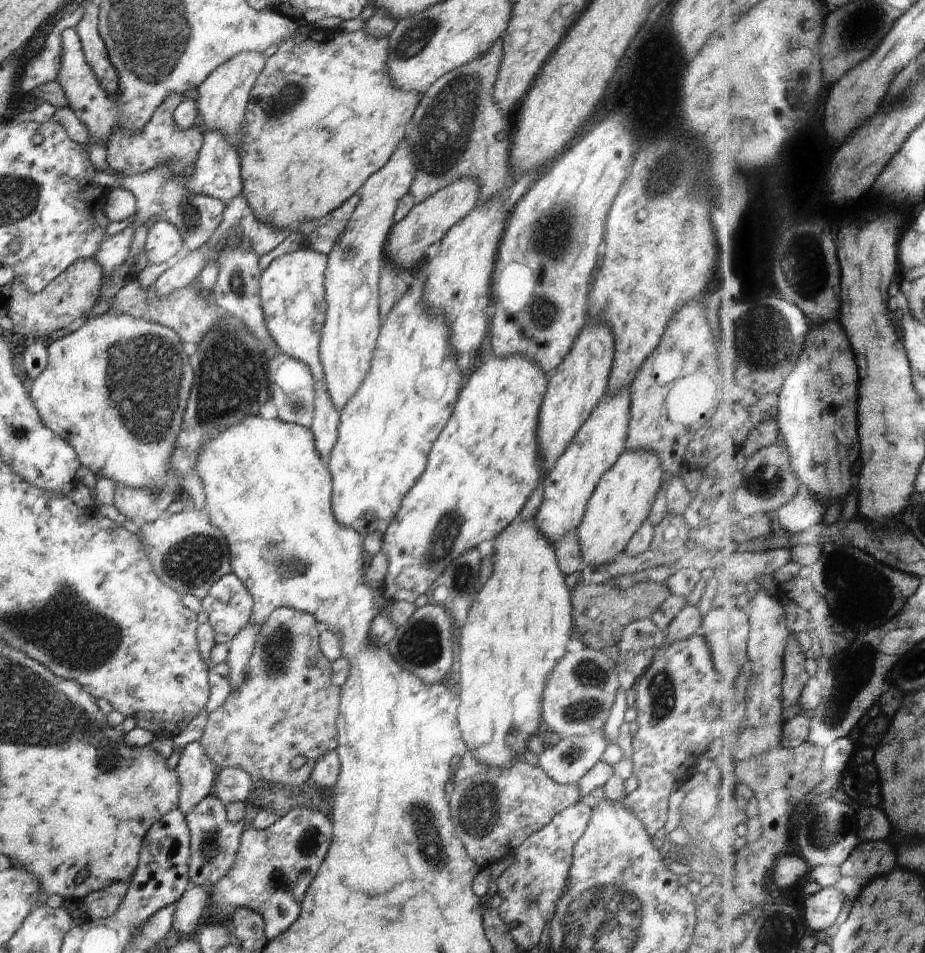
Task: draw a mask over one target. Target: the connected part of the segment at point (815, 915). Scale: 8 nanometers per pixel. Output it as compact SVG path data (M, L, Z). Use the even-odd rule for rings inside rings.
M824 888L820 894L810 896L806 902L806 912L812 930L824 932L832 924L836 924L836 920L841 918L845 901L846 898L838 888Z

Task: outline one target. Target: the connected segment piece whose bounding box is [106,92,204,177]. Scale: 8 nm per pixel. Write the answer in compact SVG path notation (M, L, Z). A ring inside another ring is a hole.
M178 92L168 94L161 106L154 110L150 121L140 132L132 134L130 130L114 128L107 143L106 164L110 170L116 170L116 174L123 176L135 176L150 172L158 166L170 164L170 168L176 174L188 172L198 157L203 146L204 129L200 125L188 130L178 130L174 126L174 110L182 103L183 96Z

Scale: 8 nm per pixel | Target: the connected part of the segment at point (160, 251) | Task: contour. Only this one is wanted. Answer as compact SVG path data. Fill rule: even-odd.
M162 219L149 229L145 249L151 265L166 263L182 248L181 233L170 222Z

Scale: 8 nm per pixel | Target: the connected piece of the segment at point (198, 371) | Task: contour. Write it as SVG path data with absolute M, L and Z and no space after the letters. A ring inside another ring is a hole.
M227 315L224 322L216 324L198 344L198 350L190 356L190 364L194 368L194 386L188 398L188 406L182 420L182 430L178 434L178 442L174 446L170 464L172 470L180 472L182 489L191 493L193 507L197 510L205 507L204 482L198 476L196 463L200 446L204 440L212 440L220 430L230 424L242 422L248 416L259 415L260 408L270 398L269 379L267 378L267 359L262 360L263 349L258 340L250 334L250 330L240 324L236 318ZM244 360L252 360L246 364ZM256 370L256 372L254 372Z

